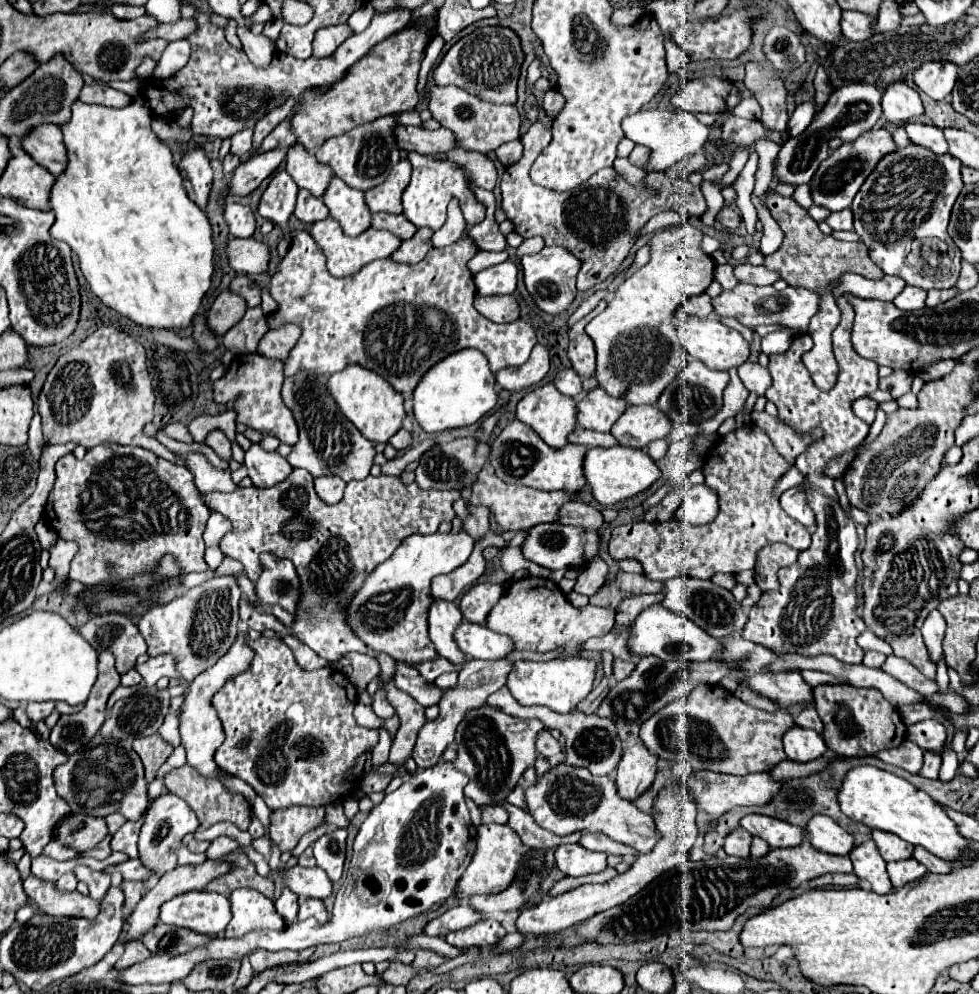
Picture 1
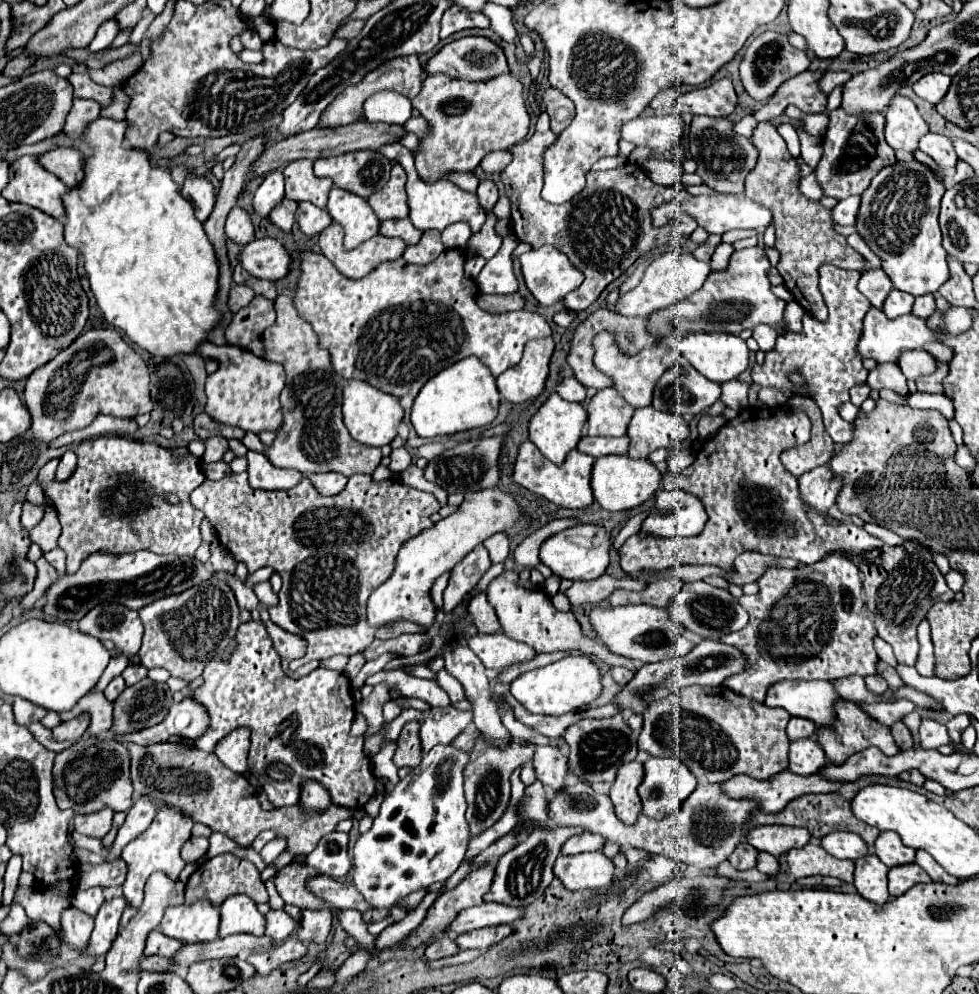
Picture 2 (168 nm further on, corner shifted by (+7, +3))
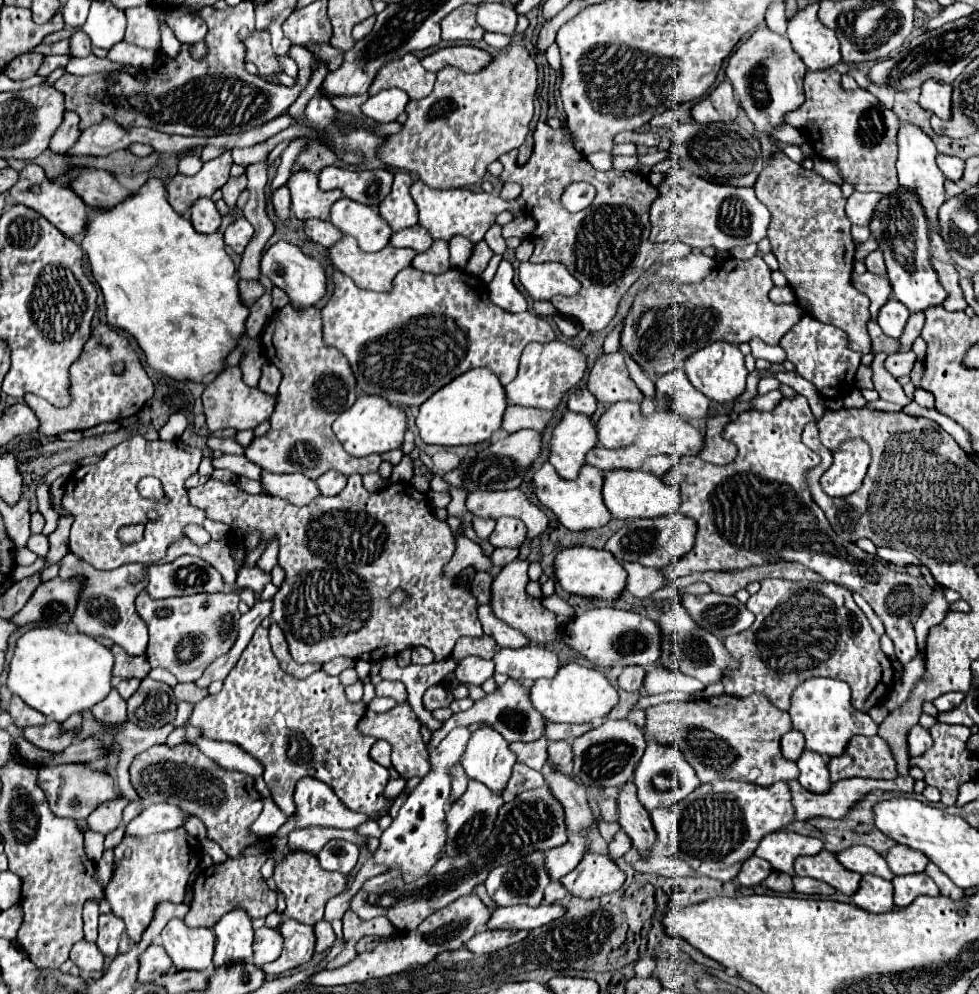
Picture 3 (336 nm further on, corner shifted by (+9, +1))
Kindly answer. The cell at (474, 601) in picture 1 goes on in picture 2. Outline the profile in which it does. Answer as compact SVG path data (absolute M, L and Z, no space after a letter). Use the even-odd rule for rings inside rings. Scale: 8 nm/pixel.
M478 593L470 605L468 605L468 613L474 619L474 625L478 627L480 633L498 633L500 625L498 625L498 617L494 613L494 609L488 605L486 601L486 593Z

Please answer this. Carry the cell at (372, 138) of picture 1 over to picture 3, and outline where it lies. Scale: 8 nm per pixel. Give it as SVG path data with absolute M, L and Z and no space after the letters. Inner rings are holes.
M324 167L318 173L320 189L330 191L330 189L340 189L346 197L376 207L392 187L394 173L388 169L342 169L342 167Z

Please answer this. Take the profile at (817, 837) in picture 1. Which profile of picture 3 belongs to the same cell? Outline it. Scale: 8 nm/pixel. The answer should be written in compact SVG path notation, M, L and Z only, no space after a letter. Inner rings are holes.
M852 845L840 853L836 853L836 859L850 871L858 871L860 875L872 873L872 875L880 875L884 879L892 879L892 871L890 867L884 863L884 857L876 851L872 851L872 847L866 845Z

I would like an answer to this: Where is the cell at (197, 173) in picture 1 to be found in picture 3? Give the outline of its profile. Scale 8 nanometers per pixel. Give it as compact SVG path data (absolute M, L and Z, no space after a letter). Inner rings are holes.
M200 197L190 207L190 221L198 233L214 233L220 227L222 215L208 197Z

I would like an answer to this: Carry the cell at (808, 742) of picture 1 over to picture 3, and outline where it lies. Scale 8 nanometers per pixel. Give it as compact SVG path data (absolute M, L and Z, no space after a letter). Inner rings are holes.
M802 751L802 755L796 761L800 775L798 781L804 789L812 791L812 793L824 793L830 787L830 775L828 775L828 767L822 755L812 753L812 751Z

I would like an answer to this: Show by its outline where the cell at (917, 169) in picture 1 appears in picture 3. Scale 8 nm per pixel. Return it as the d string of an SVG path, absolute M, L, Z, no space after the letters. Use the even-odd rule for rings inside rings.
M898 189L896 193L884 195L872 213L870 233L884 255L894 299L902 301L910 311L924 311L944 301L946 291L940 285L938 273L930 263L928 219L924 215L924 209L920 205L916 191Z

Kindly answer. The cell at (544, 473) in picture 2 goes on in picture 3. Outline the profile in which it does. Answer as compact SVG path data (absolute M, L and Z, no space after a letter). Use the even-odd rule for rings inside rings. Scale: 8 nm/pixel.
M542 463L538 469L534 469L532 485L534 485L534 493L540 499L540 503L544 507L548 507L550 511L554 511L564 527L568 527L572 531L582 531L582 529L602 527L612 519L612 515L608 515L608 509L604 507L604 501L600 495L602 481L604 481L602 471L592 465L584 465L576 479L562 479L550 463Z

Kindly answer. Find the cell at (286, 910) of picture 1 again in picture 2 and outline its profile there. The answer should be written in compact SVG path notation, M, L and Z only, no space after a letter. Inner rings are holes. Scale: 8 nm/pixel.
M270 911L266 915L266 933L272 939L272 945L282 945L292 931L296 929L294 919L286 911Z

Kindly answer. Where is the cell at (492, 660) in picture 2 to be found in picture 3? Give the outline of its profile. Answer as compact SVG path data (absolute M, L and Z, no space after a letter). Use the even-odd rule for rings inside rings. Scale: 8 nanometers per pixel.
M534 643L520 649L498 647L492 661L496 665L496 673L504 673L508 677L526 677L532 681L556 675L560 667L554 651Z

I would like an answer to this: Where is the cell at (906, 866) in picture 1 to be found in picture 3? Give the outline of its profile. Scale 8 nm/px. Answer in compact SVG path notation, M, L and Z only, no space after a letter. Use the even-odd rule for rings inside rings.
M926 873L916 875L896 875L892 879L894 885L894 903L896 907L910 905L918 895L938 895L936 883Z

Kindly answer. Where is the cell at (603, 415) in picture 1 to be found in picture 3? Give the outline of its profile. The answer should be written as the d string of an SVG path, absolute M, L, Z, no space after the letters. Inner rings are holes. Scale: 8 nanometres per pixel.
M618 401L608 405L596 423L598 443L606 449L630 445L642 427L642 419L638 403Z

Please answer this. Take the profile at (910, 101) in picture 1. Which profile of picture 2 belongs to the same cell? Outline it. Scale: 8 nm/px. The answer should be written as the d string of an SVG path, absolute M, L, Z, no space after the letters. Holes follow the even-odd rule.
M902 95L892 99L892 107L886 111L886 141L896 151L898 159L914 159L914 151L918 151L918 141L928 133L926 121L920 117L916 105Z

